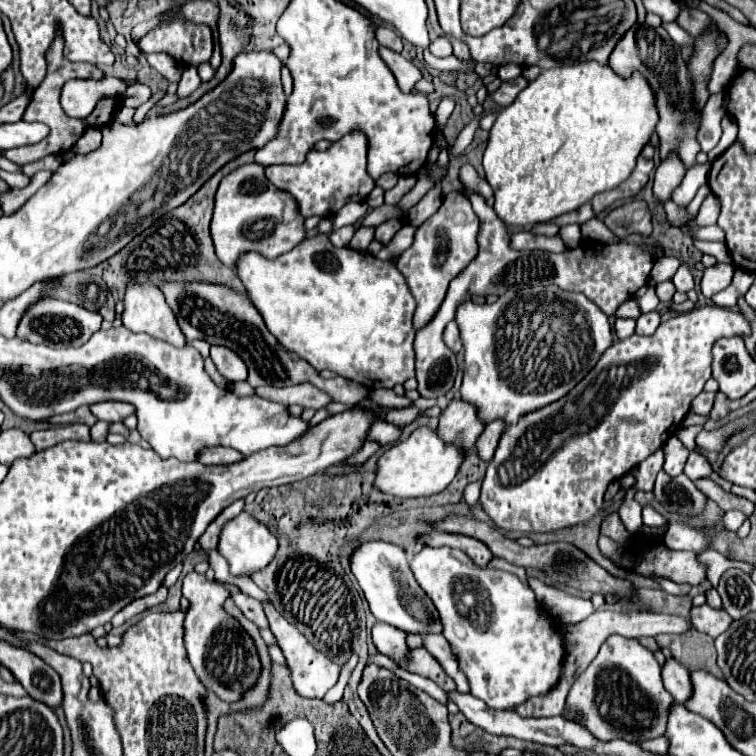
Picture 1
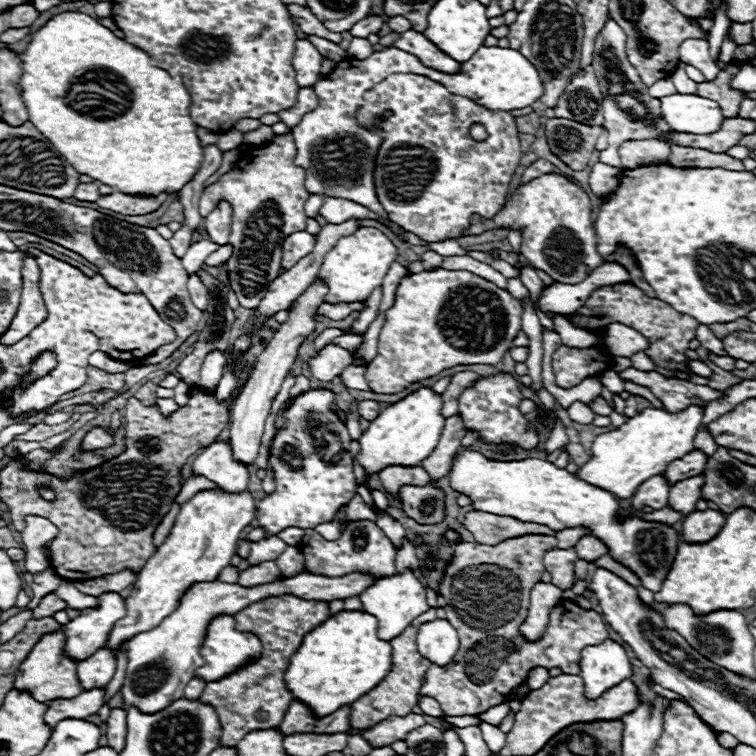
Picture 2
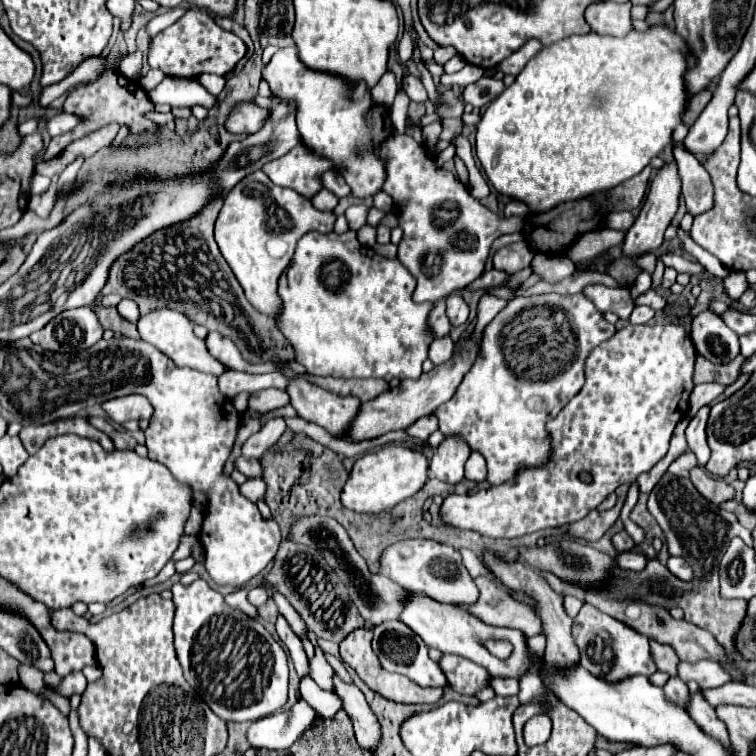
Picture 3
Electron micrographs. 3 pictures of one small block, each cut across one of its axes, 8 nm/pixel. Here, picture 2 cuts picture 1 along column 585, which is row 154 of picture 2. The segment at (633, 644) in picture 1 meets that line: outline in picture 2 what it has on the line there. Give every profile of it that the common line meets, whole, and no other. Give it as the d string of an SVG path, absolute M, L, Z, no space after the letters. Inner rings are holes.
M672 144L672 154L668 158L668 164L672 166L684 166L684 168L728 168L728 170L744 170L742 162L736 158L730 158L724 154L714 154L708 150L696 150L688 146Z

